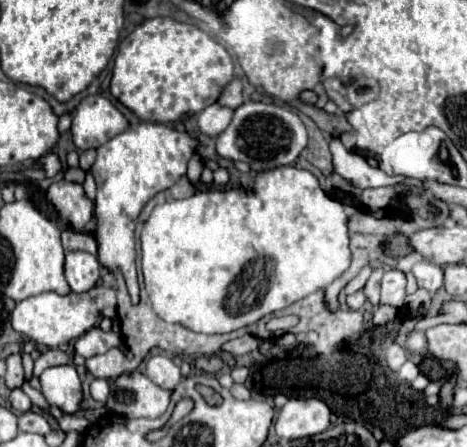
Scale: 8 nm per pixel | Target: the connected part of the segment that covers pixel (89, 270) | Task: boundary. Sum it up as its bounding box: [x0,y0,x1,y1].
[65,252,99,292]

